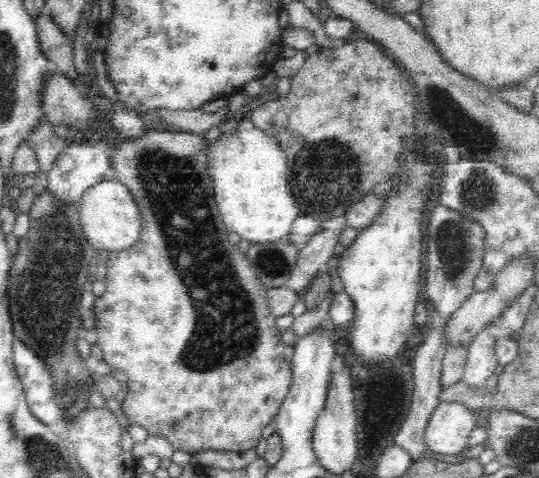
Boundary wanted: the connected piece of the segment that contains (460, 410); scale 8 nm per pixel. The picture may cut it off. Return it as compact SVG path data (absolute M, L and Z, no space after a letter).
M439 403L425 427L423 441L433 453L459 455L475 425L475 413L463 403Z

